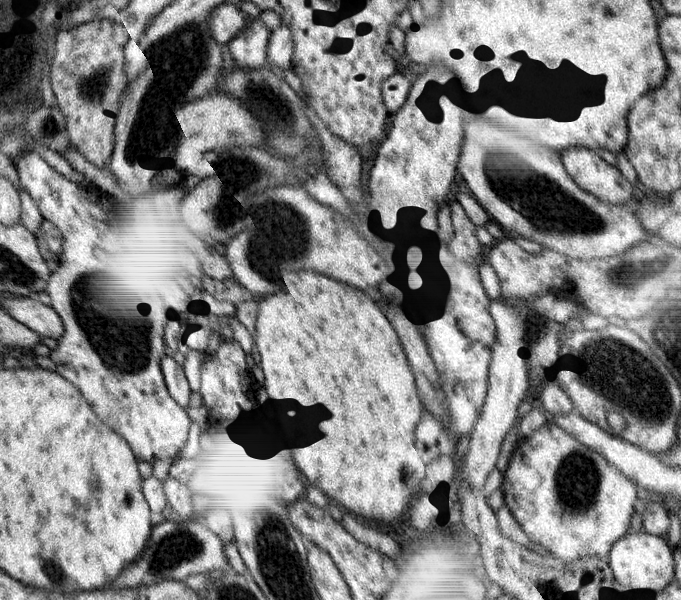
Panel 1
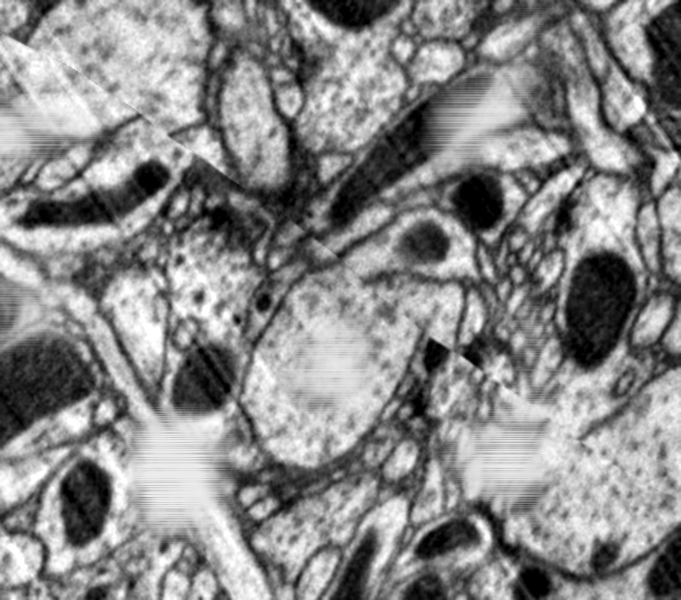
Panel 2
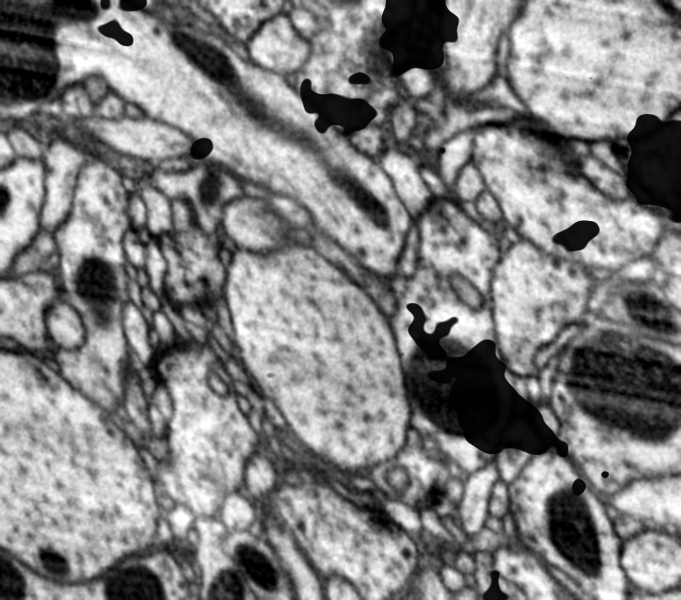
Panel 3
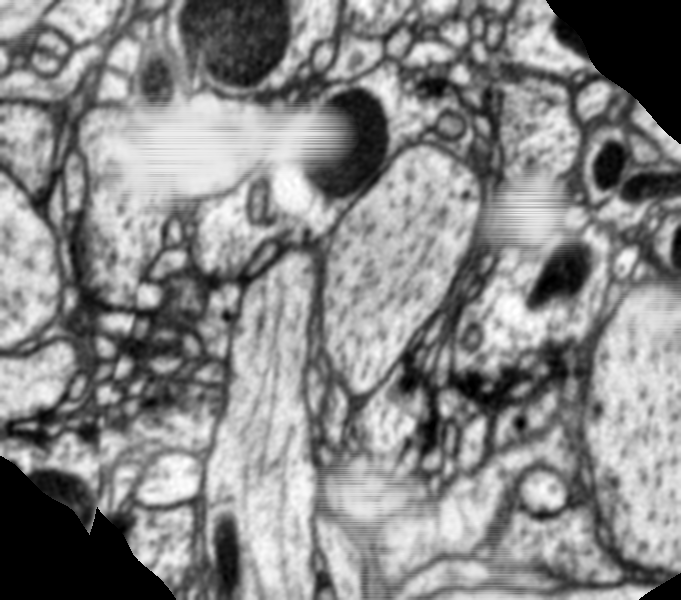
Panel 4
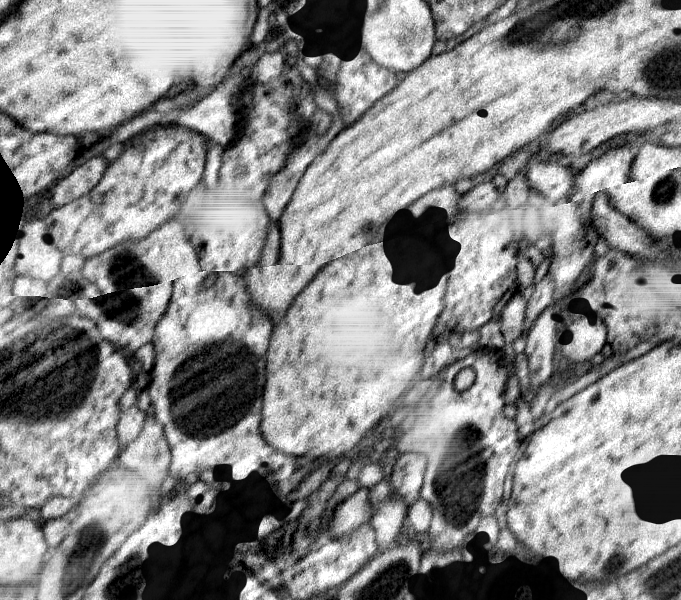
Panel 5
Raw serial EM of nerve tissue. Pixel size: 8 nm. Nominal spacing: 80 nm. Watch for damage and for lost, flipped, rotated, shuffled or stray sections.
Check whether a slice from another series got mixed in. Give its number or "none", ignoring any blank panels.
none

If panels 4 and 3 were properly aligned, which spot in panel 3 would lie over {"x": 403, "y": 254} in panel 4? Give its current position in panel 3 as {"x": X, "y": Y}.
{"x": 318, "y": 360}

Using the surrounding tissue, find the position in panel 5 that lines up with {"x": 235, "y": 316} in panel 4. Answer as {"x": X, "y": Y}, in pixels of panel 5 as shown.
{"x": 297, "y": 188}

